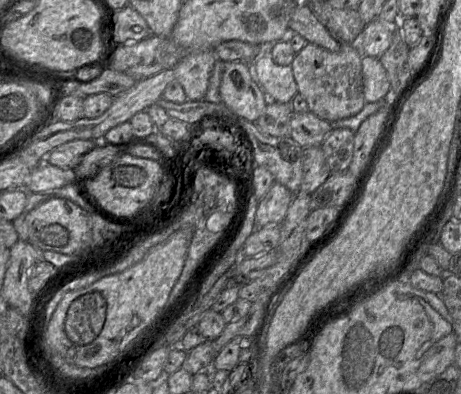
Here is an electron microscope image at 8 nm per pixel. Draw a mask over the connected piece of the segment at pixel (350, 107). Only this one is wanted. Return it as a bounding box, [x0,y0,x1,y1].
[291,43,365,122]

